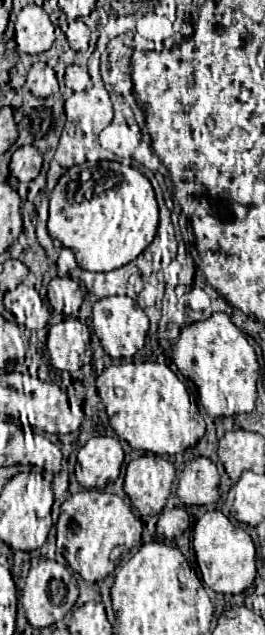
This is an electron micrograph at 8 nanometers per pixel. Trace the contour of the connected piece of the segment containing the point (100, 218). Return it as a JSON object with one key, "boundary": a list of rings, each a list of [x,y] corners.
{"boundary":[[[100,160],[92,166],[88,162],[72,166],[58,180],[50,196],[48,232],[62,246],[70,248],[76,254],[78,266],[88,272],[110,272],[132,262],[152,242],[156,228],[158,228],[158,204],[152,184],[138,168],[124,166],[120,162]]]}

